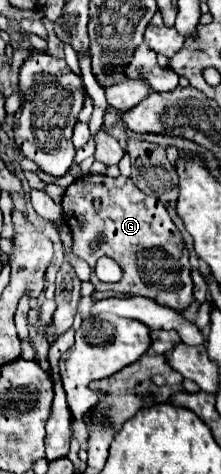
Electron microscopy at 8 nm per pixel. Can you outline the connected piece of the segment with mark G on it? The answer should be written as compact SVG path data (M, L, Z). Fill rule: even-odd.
M87 174L75 180L63 196L63 218L73 234L73 252L83 258L91 268L105 254L111 256L121 268L123 278L117 284L103 284L91 276L91 284L97 292L115 290L129 292L135 296L145 296L155 300L165 308L173 308L183 314L193 302L193 280L189 268L189 252L185 248L183 236L169 218L167 208L157 200L157 196L143 194L129 178L117 176L109 178L103 174ZM101 198L103 208L97 212L93 200ZM97 234L105 234L103 246L93 252L89 240Z

